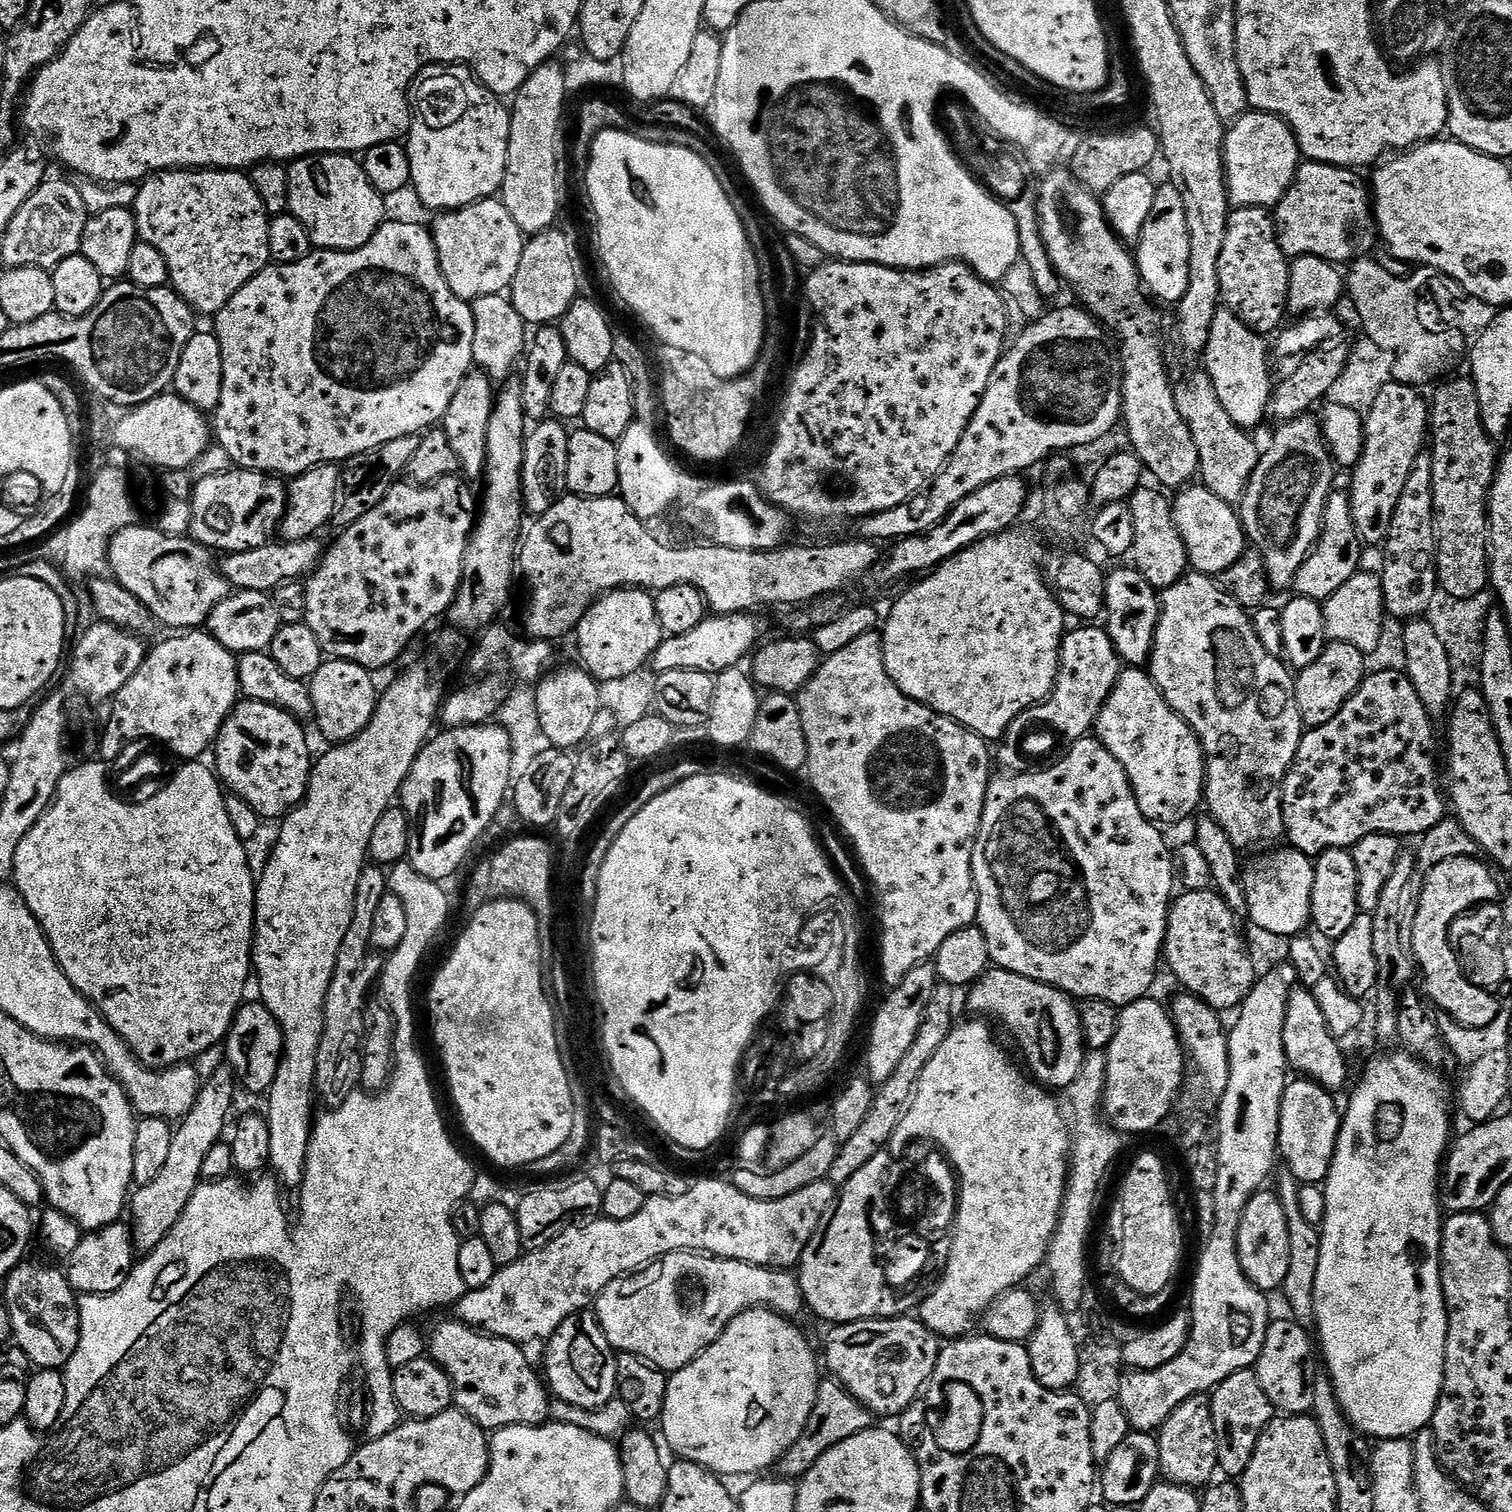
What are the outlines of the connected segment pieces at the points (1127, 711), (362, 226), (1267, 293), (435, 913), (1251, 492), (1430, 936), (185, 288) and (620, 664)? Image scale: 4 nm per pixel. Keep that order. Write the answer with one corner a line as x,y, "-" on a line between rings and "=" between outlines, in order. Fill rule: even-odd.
1128,666
1121,671
1120,677
1117,678
1115,684
1112,685
1111,692
1109,692
1107,698
1104,699
1103,706
1100,707
1099,712
1096,713
1094,732
1098,739
1104,743
1106,750
1118,760
1122,766
1122,770
1128,775
1128,782
1136,795
1136,802
1146,819
1160,826
1165,826
1164,824
1176,824
1179,820
1186,819
1196,807
1201,807
1202,795
1204,792
1204,754
1200,749
1200,740
1193,735
1192,728
1189,727
1188,723
1165,702
1164,696
1158,690
1158,686
1152,681
1151,675
1149,675
1143,667
=
319,152
316,156
301,156
287,165
288,212
304,224
310,242
317,249
330,252
349,252
366,246
386,219
385,197
366,178
364,165
355,155
342,152
=
1233,207
1226,222
1226,238
1222,238
1222,252
1218,254
1218,286
1223,307
1235,314
1248,328
1257,334
1275,333
1281,327
1280,319
1286,316
1288,306
1289,257
1276,241
1273,217
1266,208
=
407,862
391,865
386,876
386,884
391,895
393,892
404,903
402,914
406,918
405,936
394,950
387,953
385,957
387,960
381,972
382,981
379,981
376,986
379,999
383,1002
383,1009
391,1014
397,1011
397,1008
392,1005
392,992
386,991
384,981
390,978
391,972
400,972
400,968
413,968
417,973
421,971
422,962
420,959
427,954
432,939
443,930
444,923
448,920
448,896
440,889
443,887
437,881
418,874
418,870
414,870
=
1308,414
1297,416
1279,425
1268,449
1261,451
1238,505
1247,543
1262,558
1264,573
1273,589
1291,587
1298,566
1302,566
1320,537
1320,522
1324,519
1324,502
1330,485
1324,481
1320,463
1324,456
1326,460
1326,445
1321,425
1310,417
=
1455,856
1454,859
1443,860
1442,863
1431,865
1426,871
1416,910
1412,918
1412,926
1410,928
1410,942
1408,948
1418,964
1420,974
1422,976
1422,984
1427,996
1446,1013
1451,1014
1451,1018
1457,1025
1466,1026
1468,1028
1478,1029
1480,1027
1488,1027
1493,1022
1501,1009
1502,1004
1494,998
1491,991
1486,991
1477,987
1471,982
1462,982
1458,979
1455,969
1448,964
1448,955
1443,952
1438,942
1439,930
1444,925
1445,919
1449,917
1449,913
1459,911
1465,903
1475,899
1494,898
1498,895
1498,884
1491,872
1479,861
1481,859
1475,857
=
197,168
195,170
169,170
155,173
143,181
136,190
134,223
137,237
154,246
168,267
168,281
173,292
187,302
193,313
208,318
230,302
230,298
250,278
267,268
272,255
268,249
268,211
254,190
251,175
227,168
=
616,588
613,592
605,592
588,607
588,612
575,630
574,639
576,648
580,651
579,663
591,676
596,677
597,681
603,682
608,679
625,678
628,674
643,669
651,661
654,650
658,648
665,635
658,622
656,602
651,591
643,588

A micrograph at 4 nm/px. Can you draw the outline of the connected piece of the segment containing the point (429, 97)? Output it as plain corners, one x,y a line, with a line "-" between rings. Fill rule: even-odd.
429,64
428,67
424,68
420,73
416,75
416,79
414,81
414,91
410,96
410,123
408,125
408,131
406,133
406,147
408,149
408,162
410,164
410,188
411,191
416,191
416,196
421,200
422,203
425,204
428,208
433,208
433,213
439,214
442,212
453,212
456,208
465,208
466,206
470,206
474,202
478,202
479,200
487,200
489,198
495,197
497,193
499,193
500,187
502,186
502,182
506,178
506,158
508,157
508,143
510,142
510,118
512,117
512,113
510,111
509,105
505,103
501,97
494,95
490,89
485,88
483,84
480,83
479,80
476,79
475,76
472,75
472,69
462,65
462,64

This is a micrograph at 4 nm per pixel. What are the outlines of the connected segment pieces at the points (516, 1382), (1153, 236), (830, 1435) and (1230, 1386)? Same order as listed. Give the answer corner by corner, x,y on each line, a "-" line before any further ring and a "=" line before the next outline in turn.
455,1318
442,1321
433,1330
432,1340
430,1336
431,1359
446,1370
450,1378
455,1407
485,1430
515,1424
542,1424
548,1420
549,1389
541,1373
532,1369
524,1352
527,1351
512,1340
489,1336
=
1164,182
1154,194
1154,206
1150,206
1150,218
1142,226
1142,234
1134,244
1136,271
1140,273
1143,287
1169,306
1180,303
1190,280
1190,230
1186,230
1186,208
1182,206
1182,194
1171,182
=
834,1378
821,1379
818,1386
818,1398
798,1442
786,1450
778,1465
778,1472
781,1477
793,1482
799,1481
813,1466
838,1442
846,1442
846,1438
854,1438
854,1434
862,1434
870,1427
873,1427
874,1417
866,1406
862,1406
851,1396
845,1388
=
1252,1368
1238,1370
1217,1384
1210,1393
1210,1403
1219,1471
1228,1475
1225,1477
1239,1478
1244,1475
1246,1466
1250,1466
1250,1458
1261,1432
1274,1418
1272,1403
1270,1398
1266,1398
1266,1390
1262,1390

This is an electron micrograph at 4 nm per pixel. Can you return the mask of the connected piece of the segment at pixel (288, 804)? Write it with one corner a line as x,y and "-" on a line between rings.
241,699
214,741
214,771
231,795
245,800
260,818
283,817
308,791
310,753
301,721
281,708

